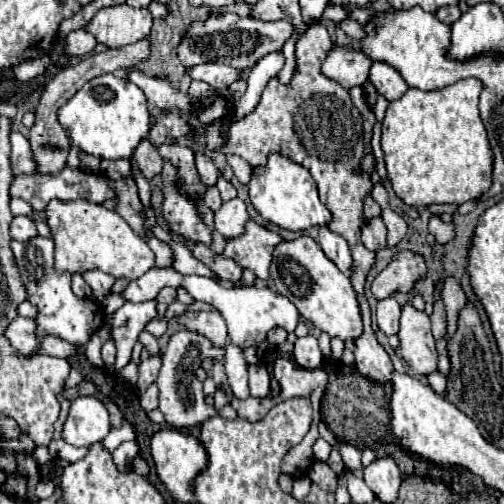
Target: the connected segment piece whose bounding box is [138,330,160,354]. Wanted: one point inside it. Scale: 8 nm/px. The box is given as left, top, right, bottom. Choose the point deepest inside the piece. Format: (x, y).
(147, 340)

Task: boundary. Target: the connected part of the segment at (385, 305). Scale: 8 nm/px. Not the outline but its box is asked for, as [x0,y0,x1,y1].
[376,296,400,336]

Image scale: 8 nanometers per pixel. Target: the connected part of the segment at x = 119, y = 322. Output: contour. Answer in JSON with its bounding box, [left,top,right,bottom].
[112,300,158,372]

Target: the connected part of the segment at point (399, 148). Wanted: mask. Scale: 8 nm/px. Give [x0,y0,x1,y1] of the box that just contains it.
[382,78,492,206]

